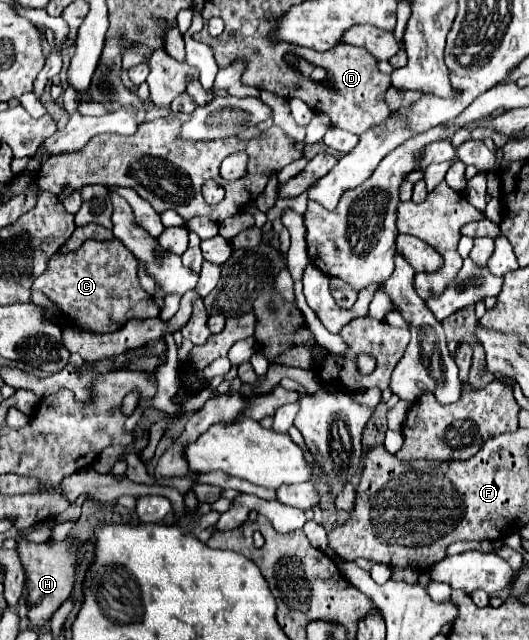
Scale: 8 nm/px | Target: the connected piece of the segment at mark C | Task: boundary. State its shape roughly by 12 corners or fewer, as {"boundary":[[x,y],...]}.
{"boundary":[[119,239],[55,253],[33,283],[75,325],[159,317]]}

